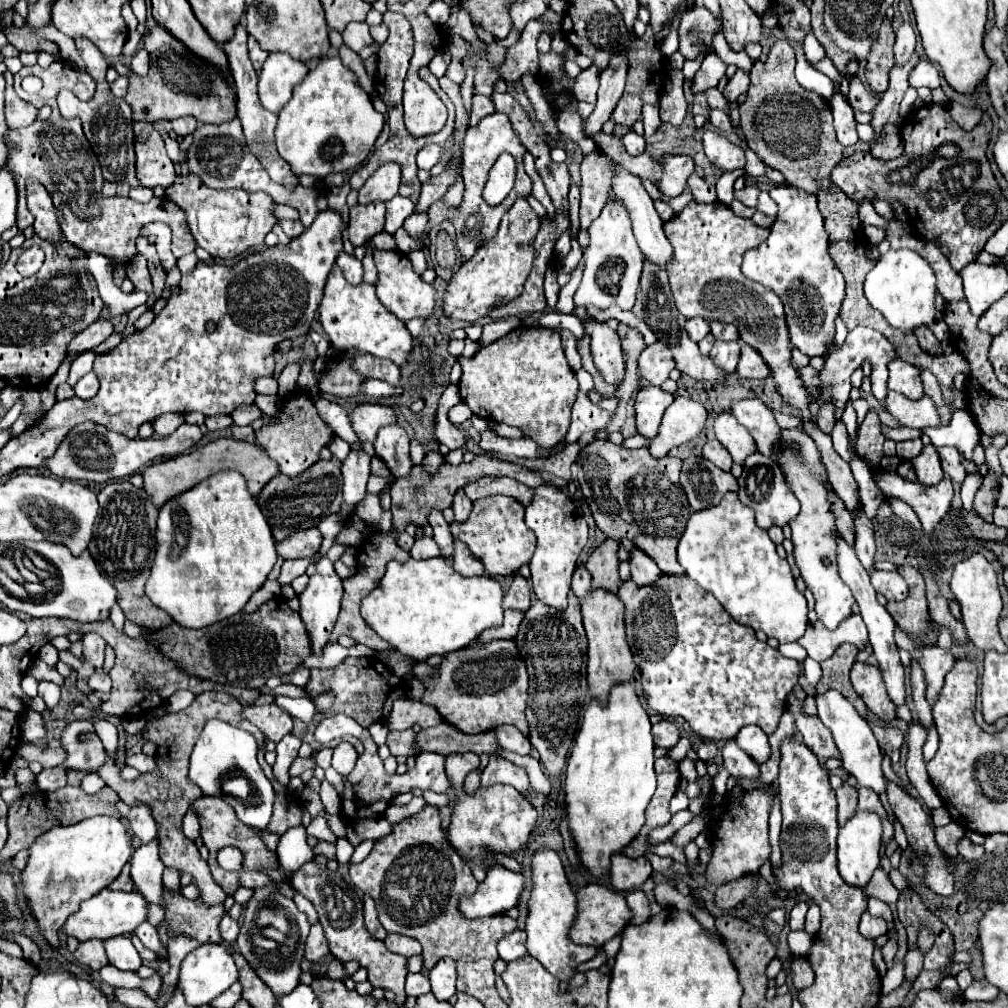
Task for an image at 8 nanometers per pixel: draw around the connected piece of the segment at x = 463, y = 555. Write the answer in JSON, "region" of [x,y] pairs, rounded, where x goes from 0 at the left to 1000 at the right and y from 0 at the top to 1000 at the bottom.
{"region":[[[451,535],[451,549],[447,553],[447,561],[457,570],[481,570],[481,564],[477,564],[477,559],[465,549],[465,543]]]}

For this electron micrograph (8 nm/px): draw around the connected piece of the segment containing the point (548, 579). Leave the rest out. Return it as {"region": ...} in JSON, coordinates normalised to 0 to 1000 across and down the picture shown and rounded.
{"region":[[[549,481],[529,483],[529,497],[521,503],[521,519],[533,531],[533,545],[525,559],[529,586],[535,596],[551,604],[561,604],[563,588],[566,584],[566,570],[572,553],[582,539],[582,517],[574,511],[572,499],[563,493],[559,485]]]}

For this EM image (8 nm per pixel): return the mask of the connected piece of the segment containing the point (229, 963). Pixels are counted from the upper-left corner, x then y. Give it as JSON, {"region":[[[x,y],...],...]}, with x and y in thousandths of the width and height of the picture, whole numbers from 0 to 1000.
{"region":[[[203,936],[201,939],[193,941],[191,945],[188,945],[184,949],[184,953],[180,955],[180,967],[178,967],[178,977],[180,983],[184,985],[184,991],[188,993],[188,997],[203,997],[207,993],[211,993],[215,987],[219,987],[223,981],[227,981],[227,977],[231,977],[235,973],[235,959],[231,953],[231,947],[235,945],[233,936],[221,938],[221,936]]]}

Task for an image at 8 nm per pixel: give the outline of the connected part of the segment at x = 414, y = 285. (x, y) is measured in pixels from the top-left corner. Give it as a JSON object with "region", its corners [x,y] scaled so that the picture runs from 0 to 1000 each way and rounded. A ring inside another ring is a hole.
{"region":[[[370,249],[372,261],[374,261],[374,281],[372,281],[372,289],[374,289],[374,297],[398,318],[406,318],[412,314],[418,316],[426,316],[432,311],[432,283],[422,281],[408,265],[408,259],[402,251],[398,249]]]}

